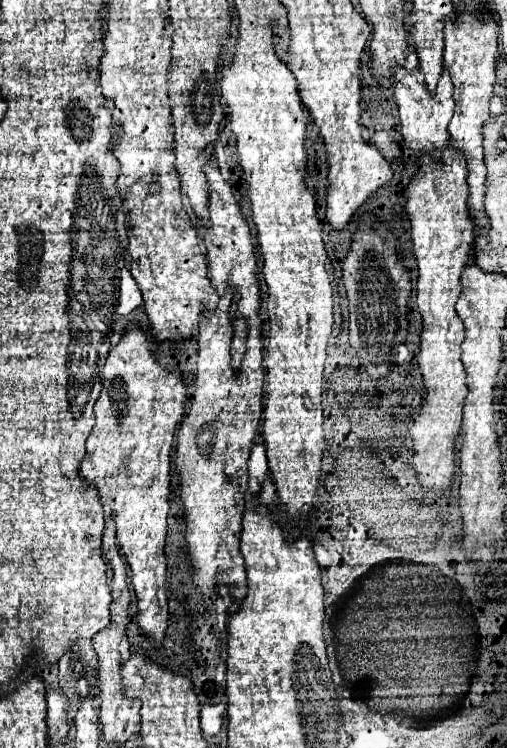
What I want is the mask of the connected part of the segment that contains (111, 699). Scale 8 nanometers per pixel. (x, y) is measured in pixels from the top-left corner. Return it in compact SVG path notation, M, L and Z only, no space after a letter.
M113 517L107 519L107 527L105 527L105 537L103 537L103 553L113 569L113 619L111 625L107 629L103 629L101 633L97 633L97 637L93 637L93 647L95 653L99 657L99 697L101 697L101 707L99 707L99 717L101 721L139 721L139 709L141 703L139 701L129 701L123 695L123 685L121 685L121 641L125 637L125 625L129 623L127 619L127 607L129 607L129 591L125 585L125 563L119 555L115 537L113 537Z

